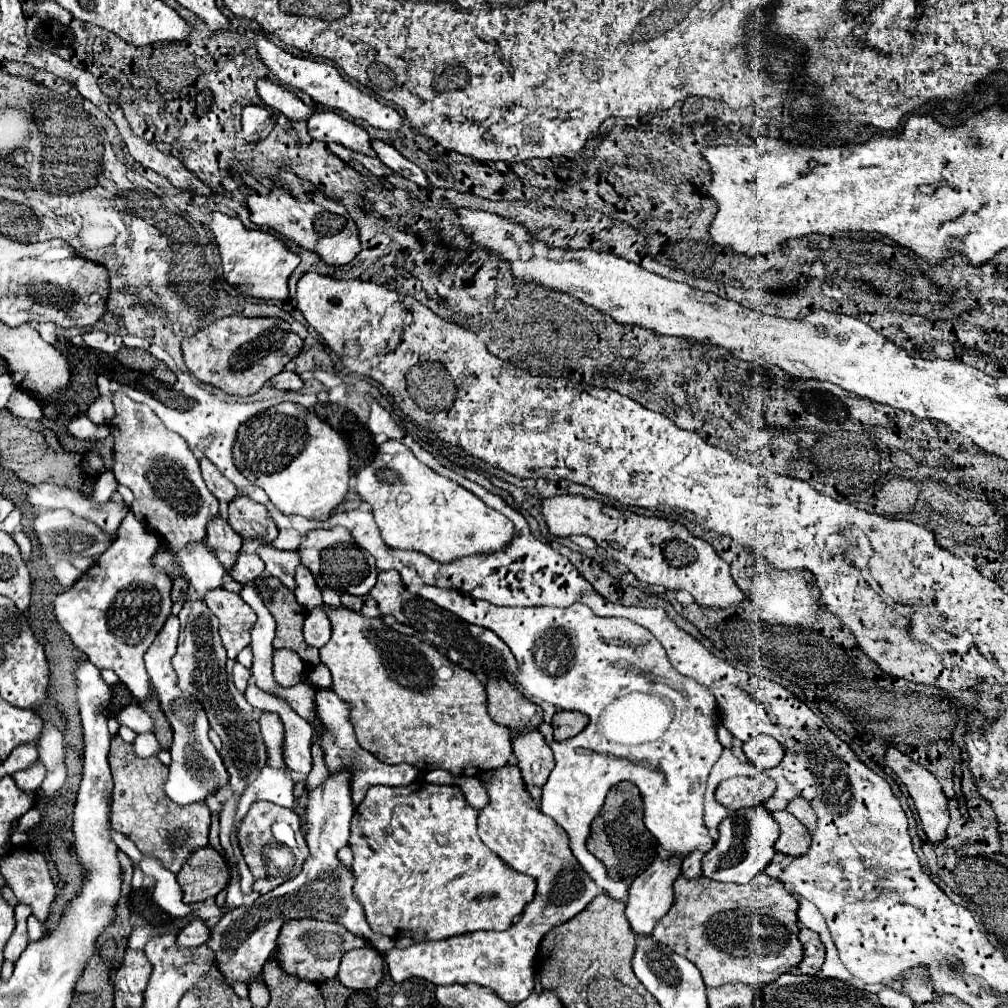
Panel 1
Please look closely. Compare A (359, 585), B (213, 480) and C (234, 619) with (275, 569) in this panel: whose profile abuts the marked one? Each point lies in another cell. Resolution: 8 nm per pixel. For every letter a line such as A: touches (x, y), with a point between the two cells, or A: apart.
A: touches (298, 556)
B: apart
C: apart

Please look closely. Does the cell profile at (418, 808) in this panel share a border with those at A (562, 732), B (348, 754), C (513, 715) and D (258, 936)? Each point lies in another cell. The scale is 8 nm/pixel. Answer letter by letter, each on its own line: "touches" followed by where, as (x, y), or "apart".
A: apart
B: touches (386, 785)
C: apart
D: touches (364, 909)

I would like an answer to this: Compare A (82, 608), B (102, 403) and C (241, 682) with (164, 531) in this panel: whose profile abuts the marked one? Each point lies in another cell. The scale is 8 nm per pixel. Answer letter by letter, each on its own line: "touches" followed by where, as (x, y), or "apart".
A: touches (146, 527)
B: touches (114, 412)
C: apart

